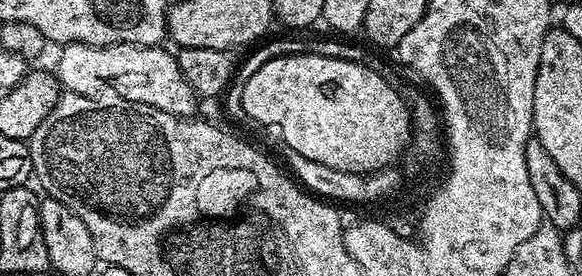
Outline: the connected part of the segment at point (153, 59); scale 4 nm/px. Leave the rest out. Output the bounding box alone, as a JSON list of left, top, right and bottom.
[55,43,198,116]

